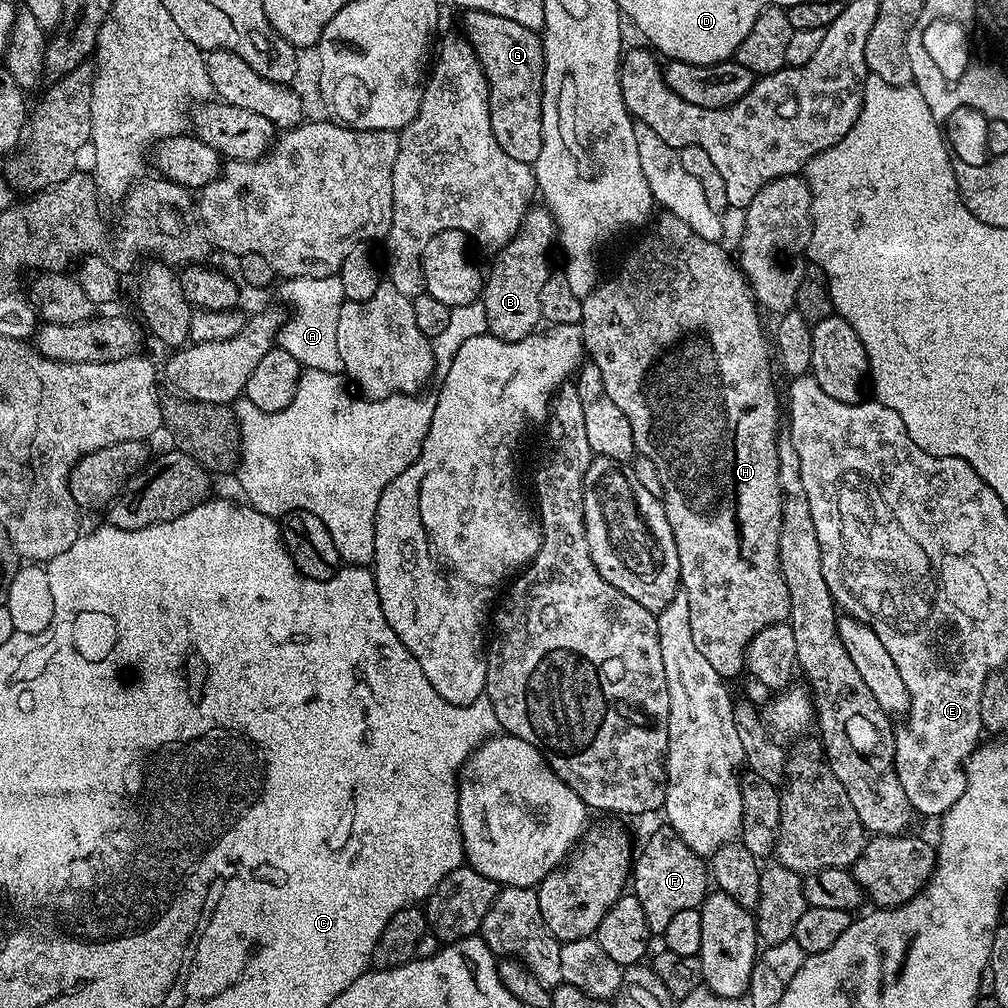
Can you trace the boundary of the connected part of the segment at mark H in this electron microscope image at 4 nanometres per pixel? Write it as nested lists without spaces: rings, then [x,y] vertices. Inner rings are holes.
[[[669,212],[657,215],[648,230],[648,237],[629,254],[628,261],[624,264],[625,272],[620,272],[609,280],[608,277],[601,279],[596,289],[583,297],[580,332],[584,335],[587,359],[596,364],[598,370],[602,370],[602,386],[606,386],[606,394],[610,394],[611,400],[618,405],[618,410],[626,414],[626,422],[630,422],[637,453],[654,460],[658,477],[662,480],[662,503],[670,522],[670,530],[674,534],[674,546],[678,550],[680,587],[686,594],[686,602],[690,602],[690,630],[694,633],[694,643],[720,676],[731,678],[745,671],[744,652],[754,634],[771,624],[785,623],[790,610],[790,594],[786,590],[778,558],[782,496],[778,482],[780,463],[776,453],[776,427],[780,420],[782,424],[782,416],[781,413],[780,416],[776,413],[776,396],[772,393],[774,360],[770,355],[769,337],[768,340],[764,337],[764,328],[760,325],[762,312],[748,285],[748,277],[741,272],[739,263],[733,257],[732,260],[728,257],[727,250],[720,248],[724,246],[717,242],[706,242],[706,238],[694,234],[694,230],[690,230],[690,226],[682,222],[682,218]]]

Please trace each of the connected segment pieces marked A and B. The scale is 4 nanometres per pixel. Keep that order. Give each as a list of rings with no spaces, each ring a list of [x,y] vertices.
[[[337,274],[326,278],[300,279],[291,277],[281,283],[279,288],[281,296],[294,310],[290,318],[283,321],[277,333],[279,347],[293,355],[309,371],[318,369],[326,370],[327,373],[341,373],[343,364],[338,351],[338,320],[345,302],[345,291],[340,276]]]
[[[533,206],[524,216],[518,234],[514,234],[512,241],[495,253],[496,261],[492,269],[486,272],[482,284],[482,303],[491,335],[506,342],[518,342],[533,335],[541,327],[541,291],[554,271],[548,255],[552,248],[554,252],[557,240],[556,219],[552,213],[547,207]]]

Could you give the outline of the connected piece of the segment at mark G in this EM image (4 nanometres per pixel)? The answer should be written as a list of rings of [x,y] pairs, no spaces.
[[[465,11],[464,32],[480,60],[488,83],[490,130],[510,158],[535,165],[542,154],[542,86],[544,85],[544,42],[534,28],[518,26],[498,14]]]

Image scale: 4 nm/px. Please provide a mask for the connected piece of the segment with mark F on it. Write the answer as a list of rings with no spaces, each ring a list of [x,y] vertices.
[[[661,826],[645,842],[644,849],[641,852],[639,849],[638,855],[635,857],[634,867],[630,873],[630,888],[638,898],[638,902],[642,902],[642,911],[646,913],[649,933],[662,934],[666,930],[670,918],[674,918],[674,914],[678,914],[681,910],[699,908],[703,904],[704,897],[710,891],[710,872],[702,857],[694,850],[690,850],[690,846],[686,846],[686,842],[682,842],[682,838],[676,831],[670,827]]]

